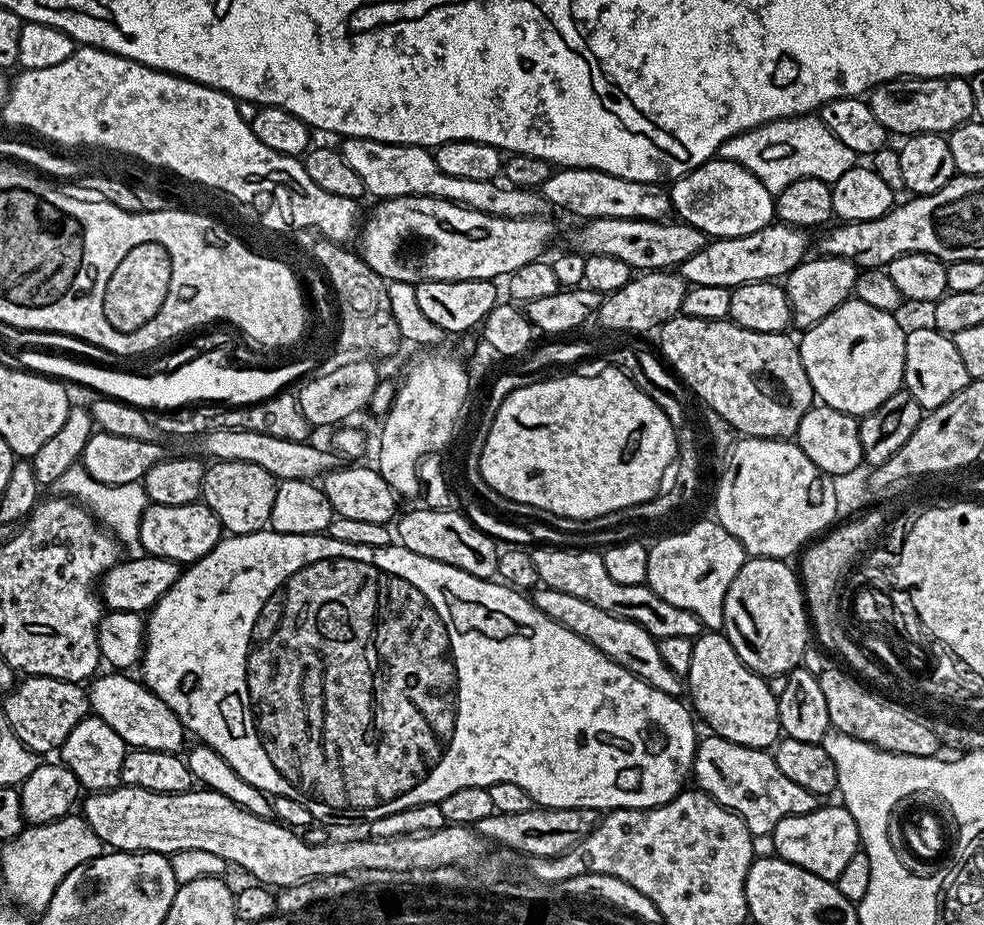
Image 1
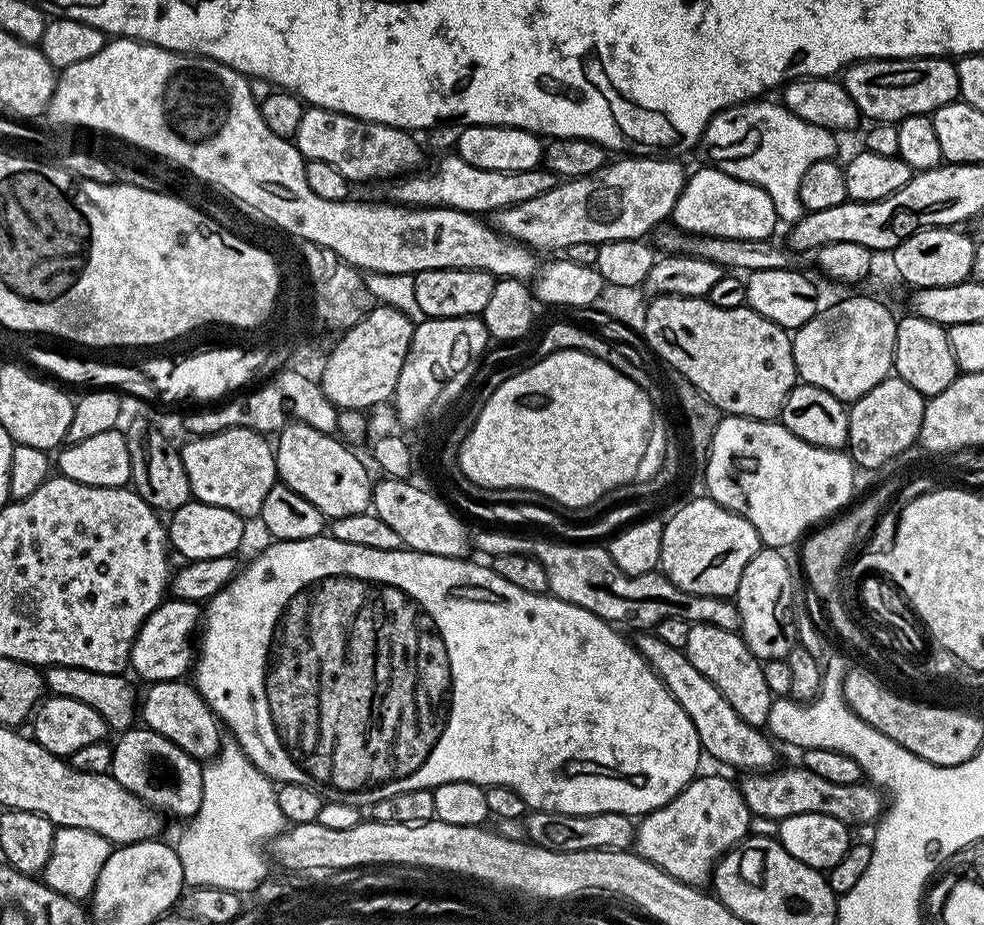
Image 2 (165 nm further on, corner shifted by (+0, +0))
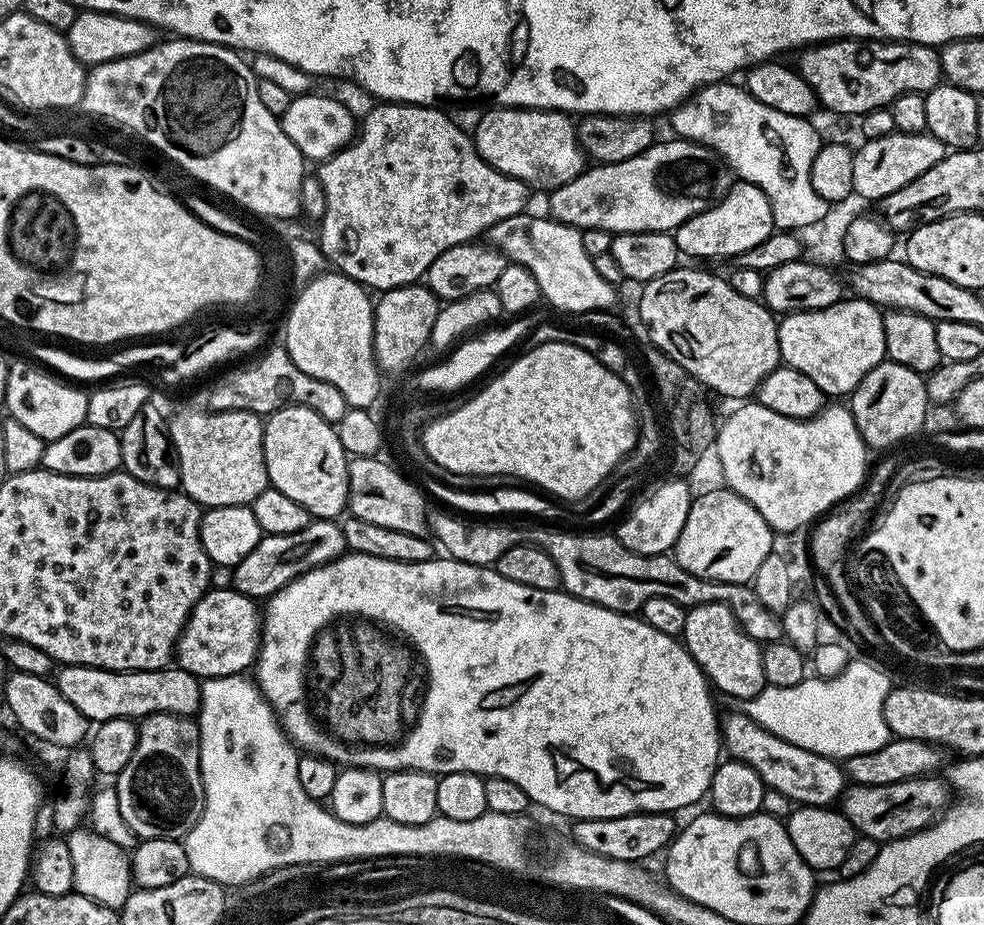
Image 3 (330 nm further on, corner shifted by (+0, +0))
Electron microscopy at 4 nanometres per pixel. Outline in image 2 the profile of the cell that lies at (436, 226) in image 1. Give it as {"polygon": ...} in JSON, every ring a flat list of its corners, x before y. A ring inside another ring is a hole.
{"polygon":[[654,156,613,159,594,174,558,182,554,190,546,190,546,194,538,194,538,198,530,198,526,202,500,209,495,213,494,227,519,244,541,253,552,252,555,248,567,250,577,242,602,245,611,240,639,240,661,227,671,217,674,202,678,202,678,194,682,194,686,171,676,160,679,159]]}

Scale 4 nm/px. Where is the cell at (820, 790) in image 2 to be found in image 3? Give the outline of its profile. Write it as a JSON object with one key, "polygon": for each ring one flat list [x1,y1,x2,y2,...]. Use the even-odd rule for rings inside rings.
{"polygon":[[936,774,915,776,902,782,890,782,886,786,852,784,845,787,844,794,838,801,838,808,859,835,881,842,913,836,915,832,935,824,949,807,949,785,938,777]]}

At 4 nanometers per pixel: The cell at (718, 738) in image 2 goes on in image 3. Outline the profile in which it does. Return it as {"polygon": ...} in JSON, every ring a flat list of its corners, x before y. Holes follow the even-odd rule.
{"polygon":[[747,711,732,712,725,720,723,717,720,724,720,734,723,751,731,759,741,760,746,766,750,766,754,770,754,774,758,774,758,778,762,778,765,789,772,791,773,788,778,795,793,800,793,805,826,808,835,805,844,794,846,787,844,769,839,763,835,764,835,759,832,756,823,756,817,752,802,750,802,746,794,746,794,742,786,742,782,738,778,738,778,734,770,734,770,730,766,730,758,722,749,718]]}

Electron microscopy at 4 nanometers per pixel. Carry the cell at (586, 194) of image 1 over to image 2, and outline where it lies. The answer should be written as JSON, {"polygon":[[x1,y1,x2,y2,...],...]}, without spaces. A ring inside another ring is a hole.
{"polygon":[[455,154,442,157,440,165,433,172,423,172,409,175,393,183,391,199,405,206,457,208,473,214,488,214,484,212,495,214,500,209,509,208,518,202,538,198,538,194,546,194,546,190,554,190,554,186,558,183,558,177,543,166,525,172,478,170,478,166,470,166,462,162,462,158]]}

